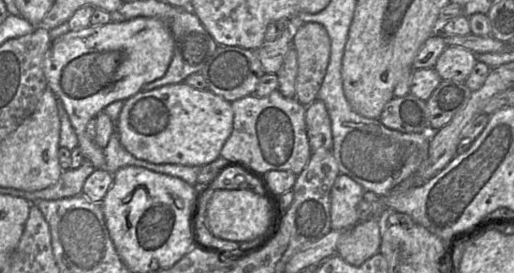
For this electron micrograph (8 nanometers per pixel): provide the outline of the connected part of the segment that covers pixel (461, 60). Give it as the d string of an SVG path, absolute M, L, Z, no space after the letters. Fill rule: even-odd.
M447 46L433 68L442 80L464 82L476 62L478 61L474 52L460 46Z

